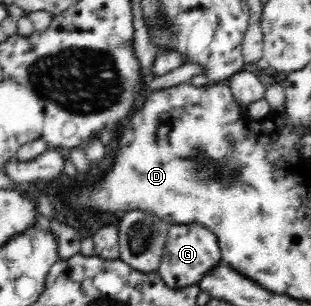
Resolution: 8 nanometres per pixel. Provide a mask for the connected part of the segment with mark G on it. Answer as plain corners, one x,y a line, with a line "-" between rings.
198,223
172,224
169,227
162,259
157,269
158,275
169,288
178,290
196,284
208,275
222,259
218,238
212,230

